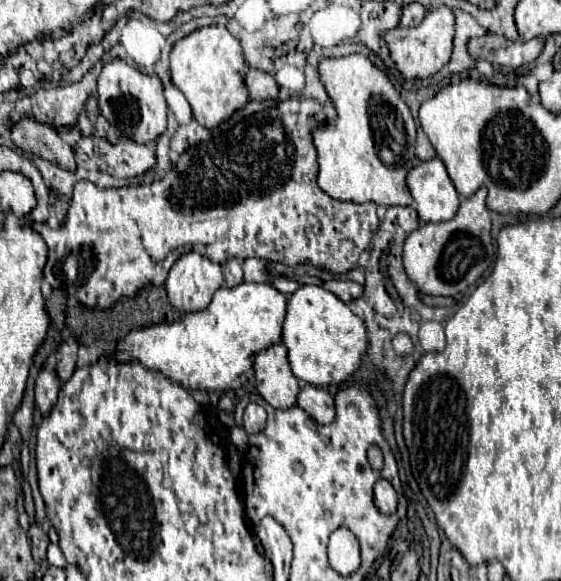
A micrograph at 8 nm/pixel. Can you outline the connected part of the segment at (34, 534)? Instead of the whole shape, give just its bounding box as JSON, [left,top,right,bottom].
[28,523,50,563]

